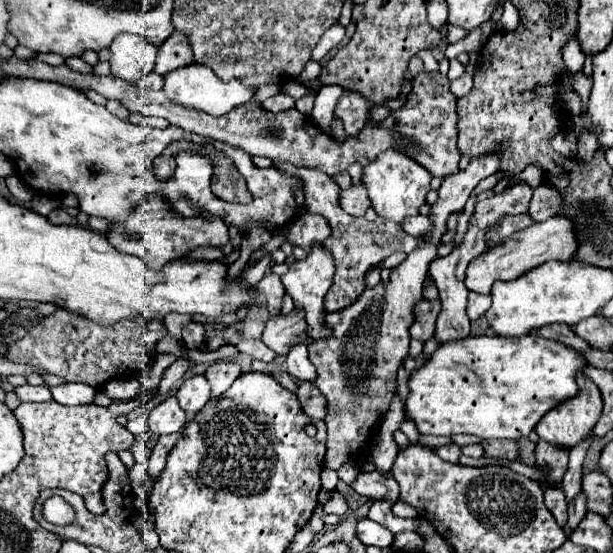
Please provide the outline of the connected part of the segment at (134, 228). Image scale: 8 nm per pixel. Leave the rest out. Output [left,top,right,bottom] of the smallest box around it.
[107,195,229,269]

